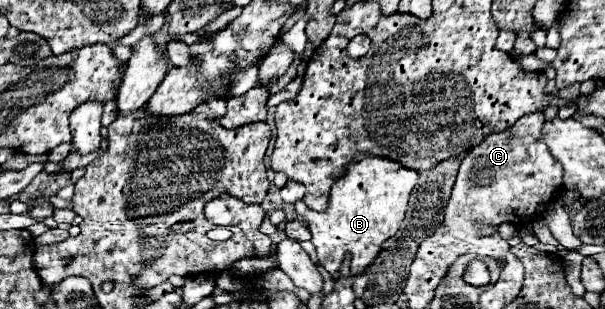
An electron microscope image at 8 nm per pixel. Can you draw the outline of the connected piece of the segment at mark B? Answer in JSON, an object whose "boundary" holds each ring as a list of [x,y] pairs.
{"boundary":[[[368,156],[356,164],[350,164],[346,168],[346,174],[336,180],[326,212],[314,212],[304,206],[302,200],[294,204],[298,218],[304,220],[312,232],[310,240],[316,246],[318,262],[328,270],[334,280],[338,278],[338,270],[346,254],[352,256],[352,274],[362,274],[380,254],[382,244],[400,230],[410,192],[416,186],[416,178],[416,170],[404,168],[388,158]]]}

